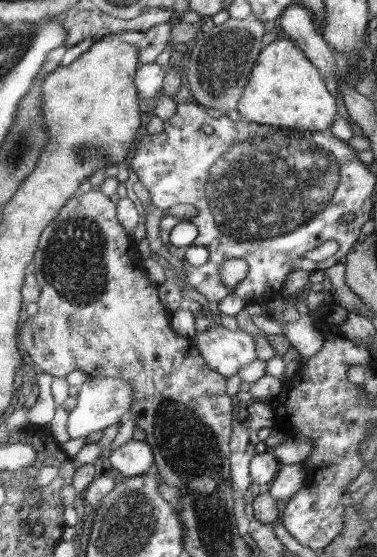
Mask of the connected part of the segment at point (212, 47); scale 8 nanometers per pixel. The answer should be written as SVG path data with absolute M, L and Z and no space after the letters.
M249 16L243 20L231 18L222 25L209 25L197 42L192 42L187 80L193 90L193 97L200 106L225 114L238 107L243 89L255 66L261 49L265 25L259 19Z

